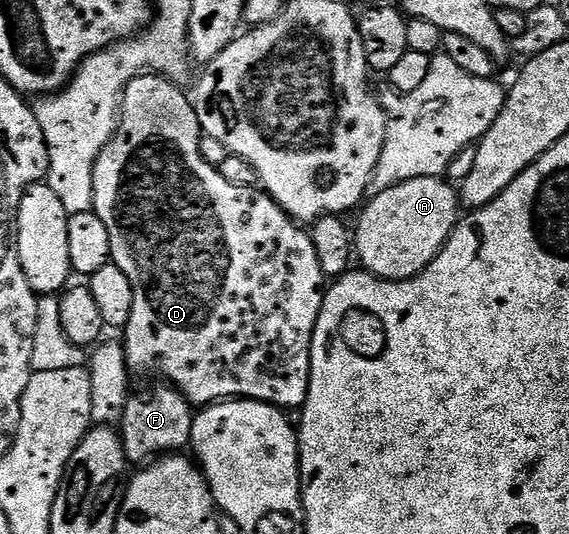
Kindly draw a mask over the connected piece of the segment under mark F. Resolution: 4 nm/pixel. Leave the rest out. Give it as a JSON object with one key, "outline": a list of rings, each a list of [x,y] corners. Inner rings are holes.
{"outline":[[[169,384],[154,385],[158,386],[152,387],[147,394],[130,396],[123,410],[120,433],[126,461],[130,464],[146,464],[155,456],[182,452],[190,446],[195,407],[175,387]]]}

